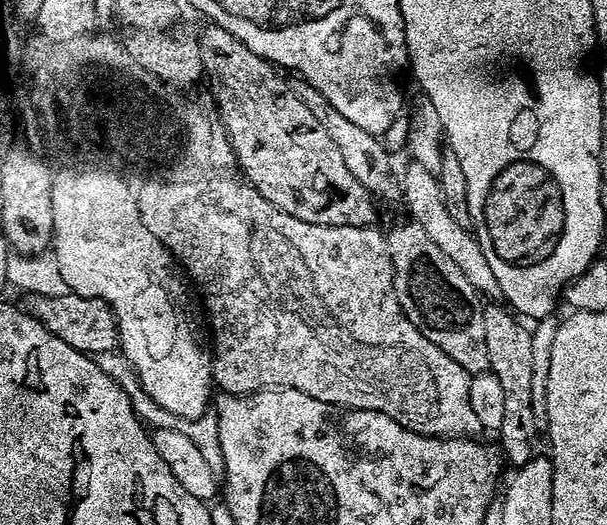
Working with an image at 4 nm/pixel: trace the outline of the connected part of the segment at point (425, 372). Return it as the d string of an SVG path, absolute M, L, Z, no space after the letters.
M148 179L141 182L143 186L141 195L141 210L142 217L145 217L144 227L148 231L152 231L152 235L156 235L156 239L160 239L163 247L170 245L174 252L182 257L182 266L185 276L190 277L198 284L200 292L206 296L206 313L210 316L210 329L214 332L214 349L212 345L212 381L215 386L219 385L219 390L222 393L254 393L257 389L265 389L267 387L281 387L284 389L295 389L296 391L304 391L304 395L312 395L312 399L320 399L324 403L332 403L339 407L348 409L367 409L368 411L376 411L388 415L392 419L396 419L396 423L400 423L405 429L411 429L417 433L424 433L428 437L457 437L459 435L474 435L482 429L480 419L476 419L475 413L472 412L472 407L468 403L468 383L471 379L471 374L464 371L464 367L460 367L460 363L456 363L456 359L452 359L448 355L444 355L444 351L440 351L440 347L436 347L436 343L428 340L421 331L414 326L413 323L402 313L400 303L394 294L394 272L392 271L392 261L390 260L390 252L386 246L386 238L383 230L378 230L378 227L348 227L347 225L317 225L316 223L308 223L296 219L292 215L288 215L284 211L274 212L274 209L266 206L263 201L263 196L259 193L251 193L251 186L245 181L210 181L210 185L176 185L171 181L163 181Z

